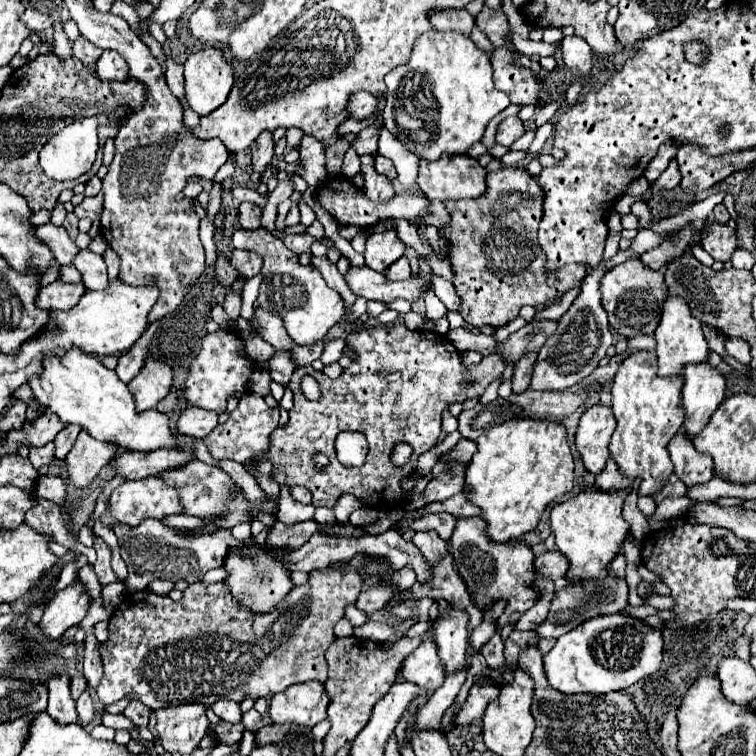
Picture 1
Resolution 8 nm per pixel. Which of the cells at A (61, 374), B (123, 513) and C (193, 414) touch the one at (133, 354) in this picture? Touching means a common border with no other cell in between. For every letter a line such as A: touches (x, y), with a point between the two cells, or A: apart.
A: touches (118, 377)
B: apart
C: apart

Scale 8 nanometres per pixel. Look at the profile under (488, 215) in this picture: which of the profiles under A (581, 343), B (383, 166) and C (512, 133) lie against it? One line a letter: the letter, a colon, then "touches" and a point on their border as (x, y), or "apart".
A: touches (584, 277)
B: apart
C: apart

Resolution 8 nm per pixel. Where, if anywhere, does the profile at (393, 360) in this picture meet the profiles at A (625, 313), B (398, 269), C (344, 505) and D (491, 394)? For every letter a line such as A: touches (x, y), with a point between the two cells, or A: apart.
A: apart
B: apart
C: touches (353, 495)
D: touches (488, 385)

